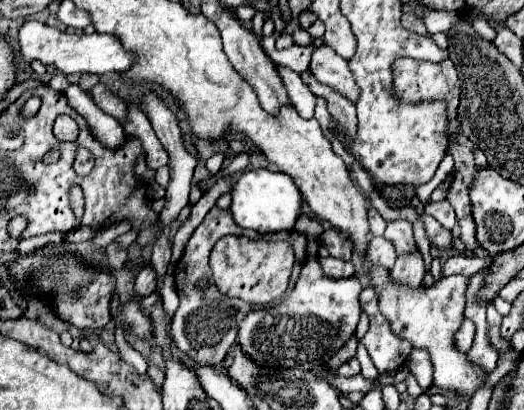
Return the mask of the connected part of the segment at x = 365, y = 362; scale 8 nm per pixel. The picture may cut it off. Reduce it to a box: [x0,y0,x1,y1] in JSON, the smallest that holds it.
[356,344,379,381]

